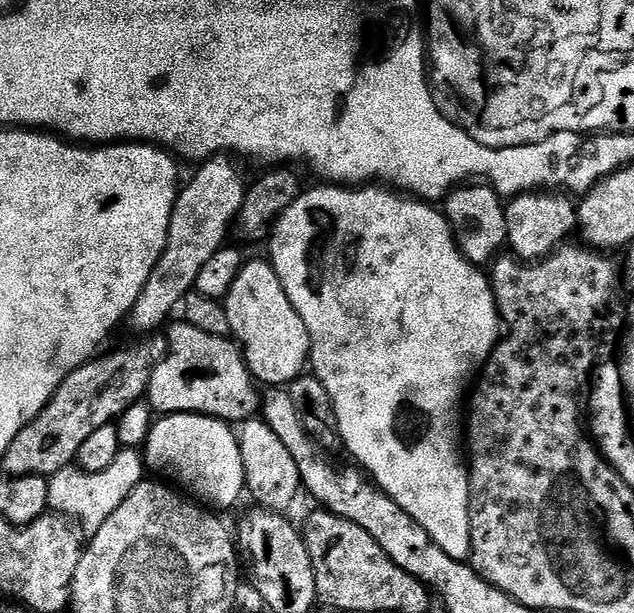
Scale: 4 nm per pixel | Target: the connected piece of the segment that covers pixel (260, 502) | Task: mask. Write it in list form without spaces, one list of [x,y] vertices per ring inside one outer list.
[[[249,420],[239,427],[238,437],[240,441],[242,468],[245,469],[245,482],[247,493],[252,493],[252,498],[257,507],[273,512],[287,511],[287,506],[296,498],[296,493],[301,493],[302,483],[298,464],[294,464],[294,456],[290,456],[290,451],[278,440],[278,435],[270,429],[262,420]]]

